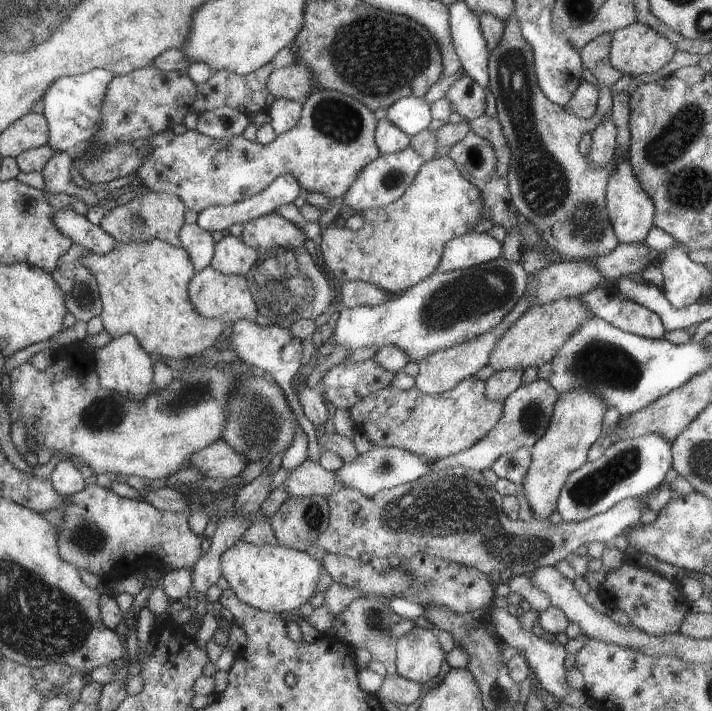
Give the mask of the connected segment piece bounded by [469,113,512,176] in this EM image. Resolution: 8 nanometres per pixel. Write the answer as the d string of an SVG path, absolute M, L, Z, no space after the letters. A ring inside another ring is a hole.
M484 113L478 118L472 119L469 123L472 132L491 141L491 144L495 147L495 155L499 157L498 171L501 175L506 176L511 163L512 151L504 136L499 119Z

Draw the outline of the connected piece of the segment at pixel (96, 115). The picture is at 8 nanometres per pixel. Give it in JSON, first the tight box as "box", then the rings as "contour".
{"box":[43,70,115,151],"contour":[[[92,70],[80,76],[68,76],[56,80],[52,88],[43,96],[44,112],[50,125],[50,136],[47,142],[55,151],[76,149],[96,136],[100,123],[103,123],[103,102],[107,88],[115,73],[106,70]]]}

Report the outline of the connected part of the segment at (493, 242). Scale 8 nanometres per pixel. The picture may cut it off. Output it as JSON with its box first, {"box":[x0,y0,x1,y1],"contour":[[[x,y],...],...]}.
{"box":[436,231,503,273],"contour":[[[472,231],[457,236],[447,243],[436,271],[445,273],[456,269],[470,268],[496,260],[503,255],[503,245],[488,231]]]}

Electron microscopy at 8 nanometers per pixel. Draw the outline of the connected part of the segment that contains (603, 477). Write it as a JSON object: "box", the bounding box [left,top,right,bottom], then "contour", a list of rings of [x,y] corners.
{"box":[557,433,673,523],"contour":[[[659,433],[616,441],[604,454],[586,462],[568,475],[563,490],[559,492],[557,511],[564,521],[577,523],[606,512],[621,500],[647,495],[660,486],[673,462],[672,441]]]}

